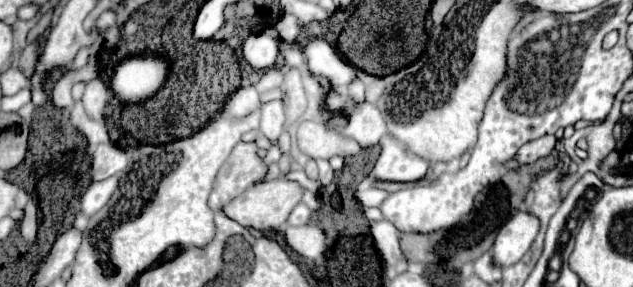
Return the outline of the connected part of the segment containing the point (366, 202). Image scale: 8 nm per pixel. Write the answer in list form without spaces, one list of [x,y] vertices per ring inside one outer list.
[[[366,177],[356,187],[356,191],[354,191],[354,199],[362,205],[363,213],[369,222],[369,227],[370,223],[374,223],[374,221],[388,221],[388,219],[384,219],[384,215],[380,211],[382,203],[388,195],[386,195],[386,191],[380,191],[380,189],[370,187],[372,181],[374,181],[374,177]]]

